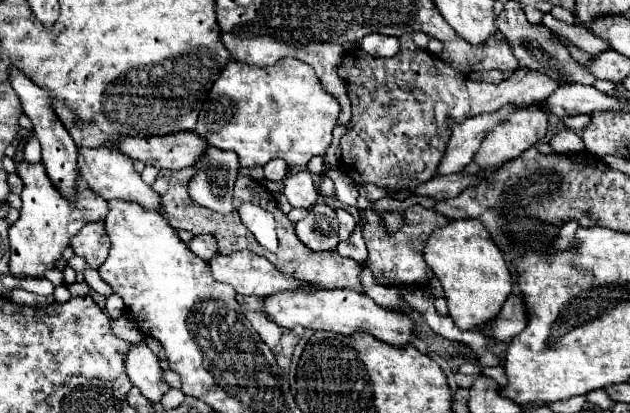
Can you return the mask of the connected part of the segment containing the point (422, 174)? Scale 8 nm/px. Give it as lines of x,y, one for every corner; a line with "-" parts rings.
402,35
400,51
392,59
370,57
354,47
346,51
338,65
338,75
346,83
352,103
352,119
348,133
340,139
340,171
354,183
374,183
384,189
414,189
418,183
430,181
448,143
450,123
500,111
506,105
530,105
552,95
560,81
544,73
518,69
498,85
470,81
462,71
448,67
434,55
420,55
410,35

